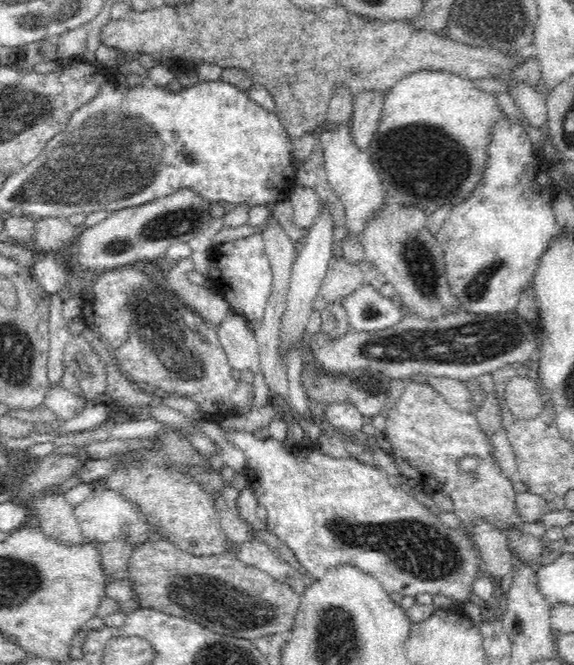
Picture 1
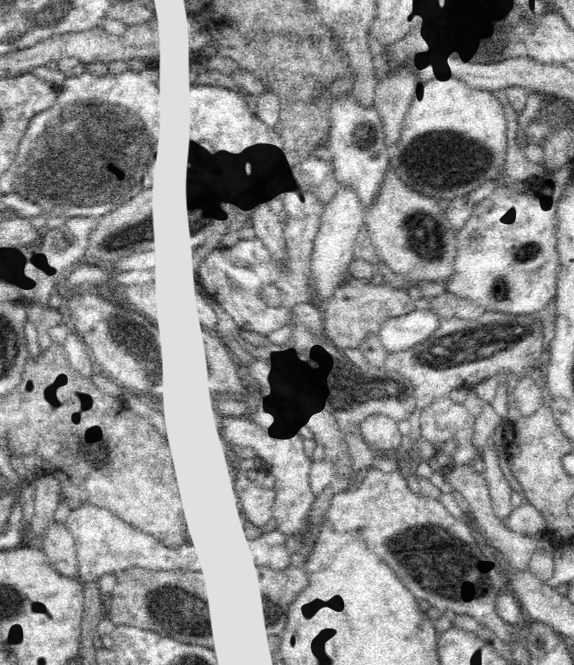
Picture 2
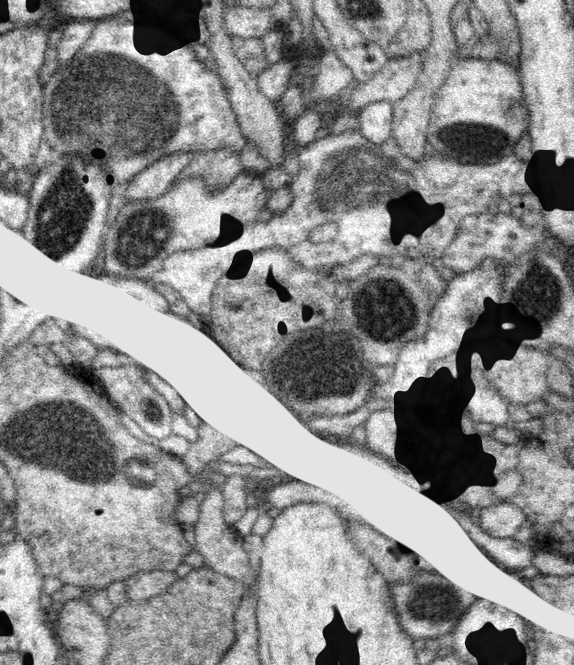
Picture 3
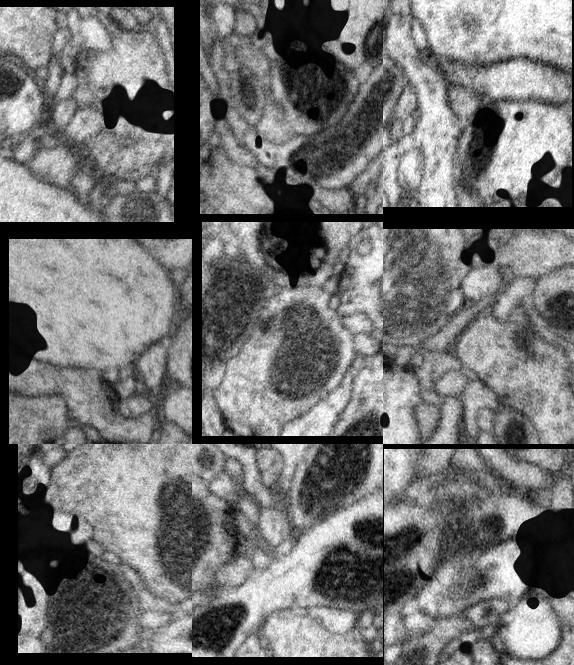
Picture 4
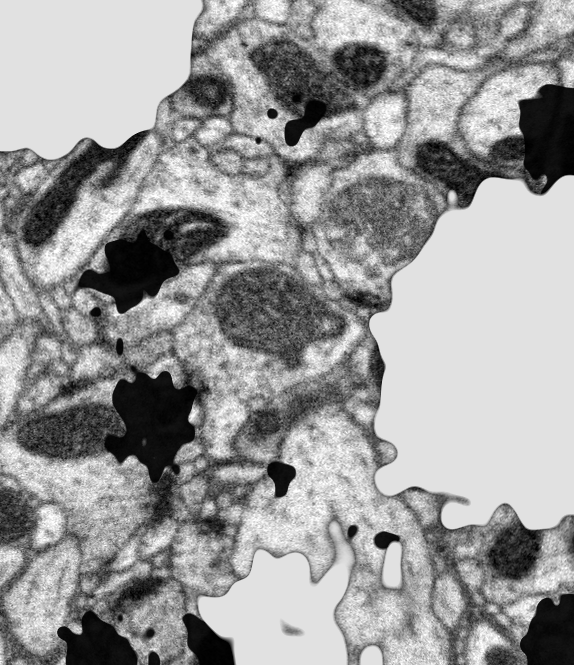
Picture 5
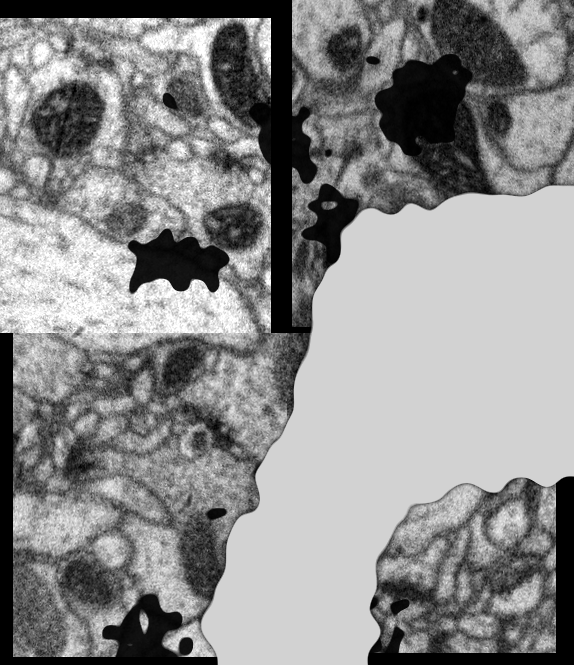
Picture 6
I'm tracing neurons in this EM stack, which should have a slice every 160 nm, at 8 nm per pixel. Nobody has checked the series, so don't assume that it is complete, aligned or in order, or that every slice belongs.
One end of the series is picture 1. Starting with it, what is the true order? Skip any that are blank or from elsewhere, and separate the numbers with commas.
1, 2, 3, 4, 5, 6

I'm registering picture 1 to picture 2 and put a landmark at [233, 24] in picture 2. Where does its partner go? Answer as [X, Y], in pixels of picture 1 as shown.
[218, 25]

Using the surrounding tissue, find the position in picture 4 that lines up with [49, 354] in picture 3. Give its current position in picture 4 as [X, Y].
[254, 557]

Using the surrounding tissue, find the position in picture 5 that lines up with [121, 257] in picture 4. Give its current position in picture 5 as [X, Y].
[368, 499]

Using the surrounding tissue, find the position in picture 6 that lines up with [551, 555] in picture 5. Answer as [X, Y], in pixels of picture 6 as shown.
[79, 83]

